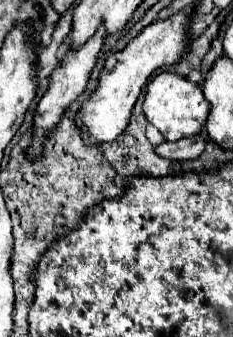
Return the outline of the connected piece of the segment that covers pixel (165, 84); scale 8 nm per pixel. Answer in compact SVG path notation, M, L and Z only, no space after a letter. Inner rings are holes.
M162 72L162 74L154 76L146 88L144 114L146 114L148 122L154 124L164 134L164 138L170 142L198 134L206 122L208 110L210 110L210 104L204 98L202 88L198 84L188 82L186 78L182 78L178 74Z

